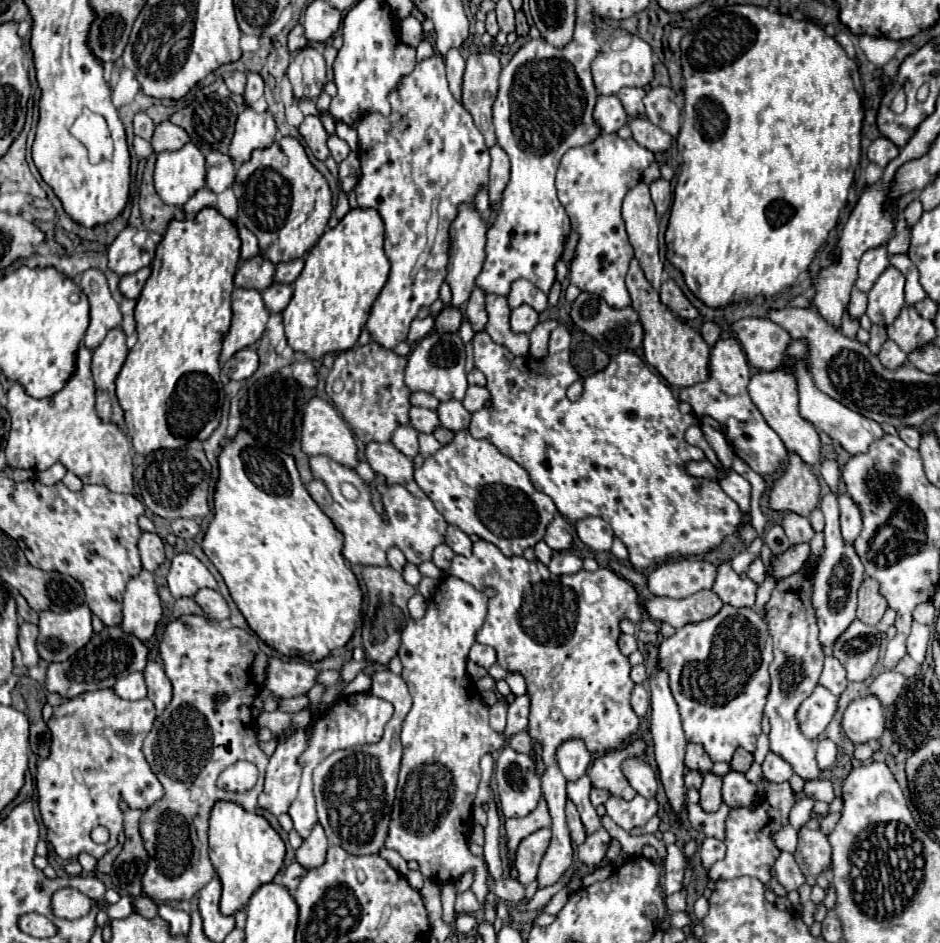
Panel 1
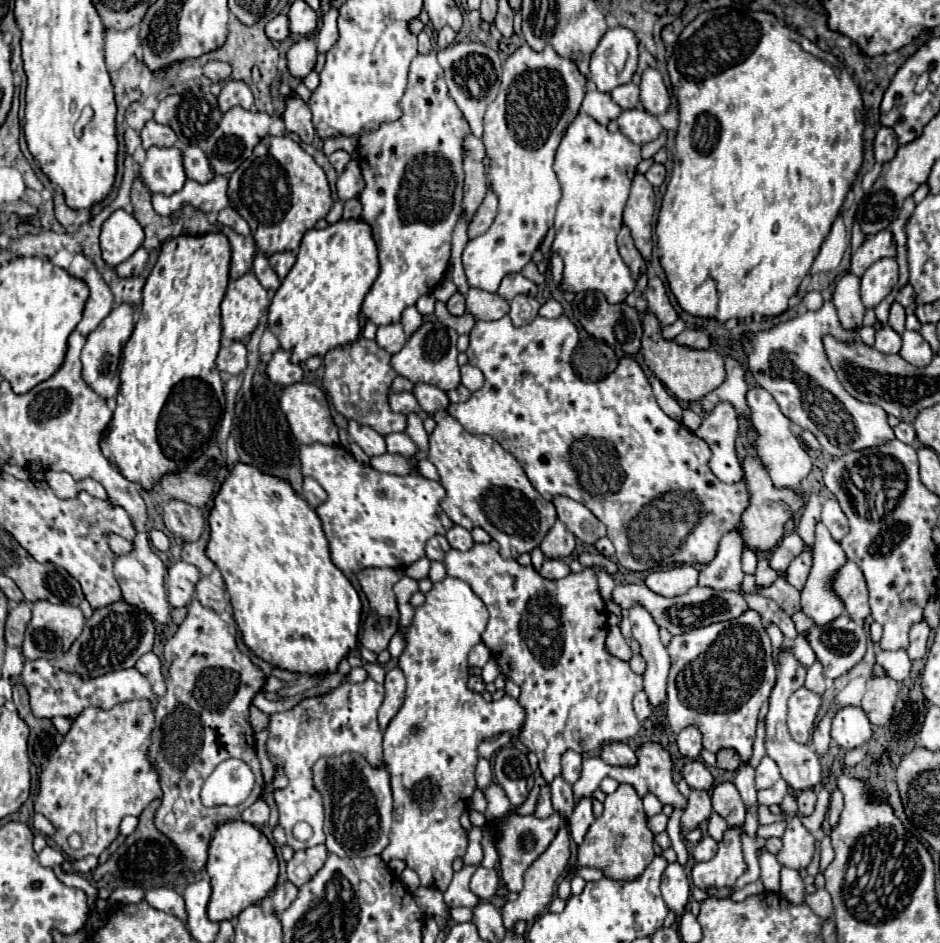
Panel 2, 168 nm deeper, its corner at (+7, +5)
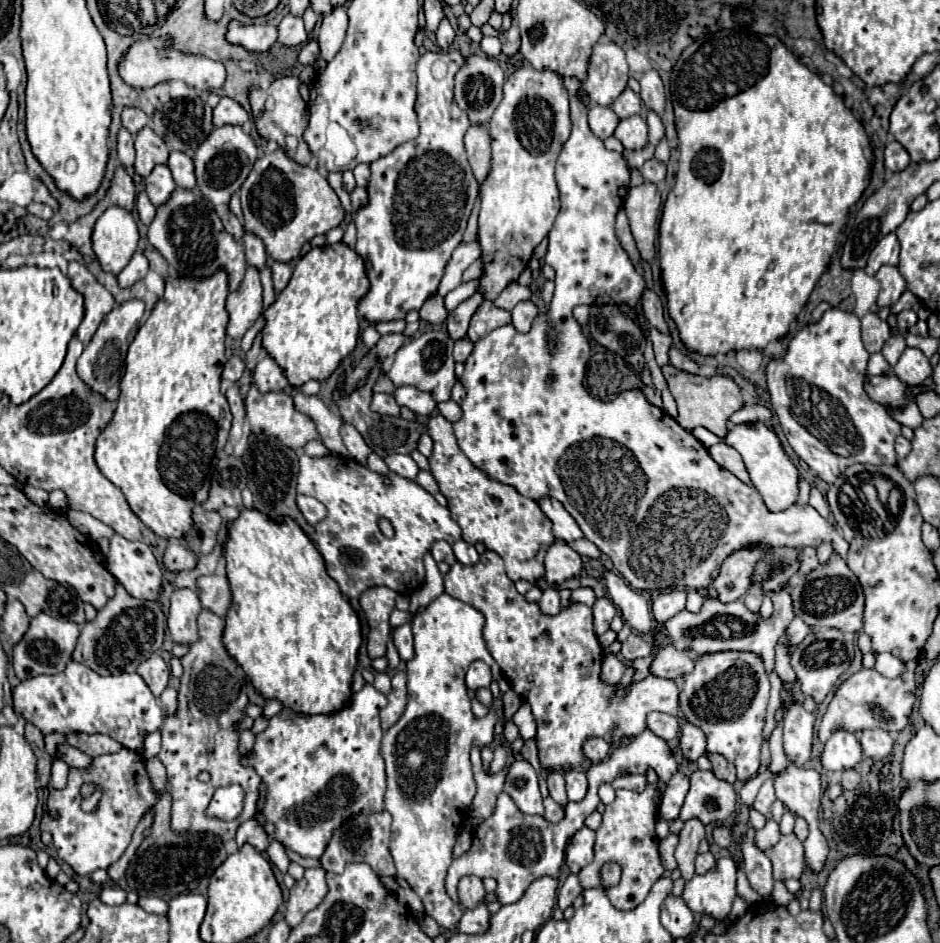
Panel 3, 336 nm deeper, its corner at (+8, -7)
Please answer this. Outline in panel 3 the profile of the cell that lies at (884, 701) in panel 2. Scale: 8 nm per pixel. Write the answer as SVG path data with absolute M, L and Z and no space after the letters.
M881 729L877 731L863 731L859 733L859 743L861 743L861 749L863 749L863 755L875 759L875 761L881 761L885 757L889 757L891 753L891 747L893 747L893 737Z

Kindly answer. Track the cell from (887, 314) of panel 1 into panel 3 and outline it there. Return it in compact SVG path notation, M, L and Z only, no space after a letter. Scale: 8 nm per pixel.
M883 265L875 273L875 279L881 283L881 293L879 293L879 299L877 299L879 307L891 307L893 303L897 303L897 299L907 289L907 281L899 273L899 269L893 267L893 265Z

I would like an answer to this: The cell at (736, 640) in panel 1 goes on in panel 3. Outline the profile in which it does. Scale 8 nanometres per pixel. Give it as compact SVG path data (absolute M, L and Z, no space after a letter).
M707 653L697 657L695 671L681 681L681 707L687 721L701 727L707 735L707 751L723 755L729 763L737 767L737 779L747 781L759 769L759 747L761 747L761 731L765 723L765 711L769 703L769 679L765 667L761 665L761 657L753 657L753 653Z

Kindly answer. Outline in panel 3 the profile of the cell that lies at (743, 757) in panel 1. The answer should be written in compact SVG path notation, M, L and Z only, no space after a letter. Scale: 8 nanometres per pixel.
M707 753L711 765L713 765L713 773L717 779L723 779L723 781L729 781L729 783L735 783L735 767L721 755L713 755L713 753Z

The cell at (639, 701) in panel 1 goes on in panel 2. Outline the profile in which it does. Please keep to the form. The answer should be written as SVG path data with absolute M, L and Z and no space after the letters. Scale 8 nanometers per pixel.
M644 691L636 693L636 697L634 697L634 713L636 713L636 717L638 717L640 721L644 721L644 719L652 713L652 707L650 707L648 697L646 697Z

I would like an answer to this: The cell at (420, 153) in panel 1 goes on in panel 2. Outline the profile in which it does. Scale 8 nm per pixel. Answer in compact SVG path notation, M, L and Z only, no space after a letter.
M436 53L416 55L416 59L412 61L408 71L408 85L400 99L400 109L400 119L380 123L378 129L362 133L358 139L358 161L366 183L358 199L362 203L362 220L372 227L380 259L380 275L362 303L362 313L376 327L400 323L400 313L406 307L416 305L422 295L432 293L434 287L444 279L450 259L452 229L460 217L464 181L462 161L466 153L464 139L470 135L468 121L448 93Z

